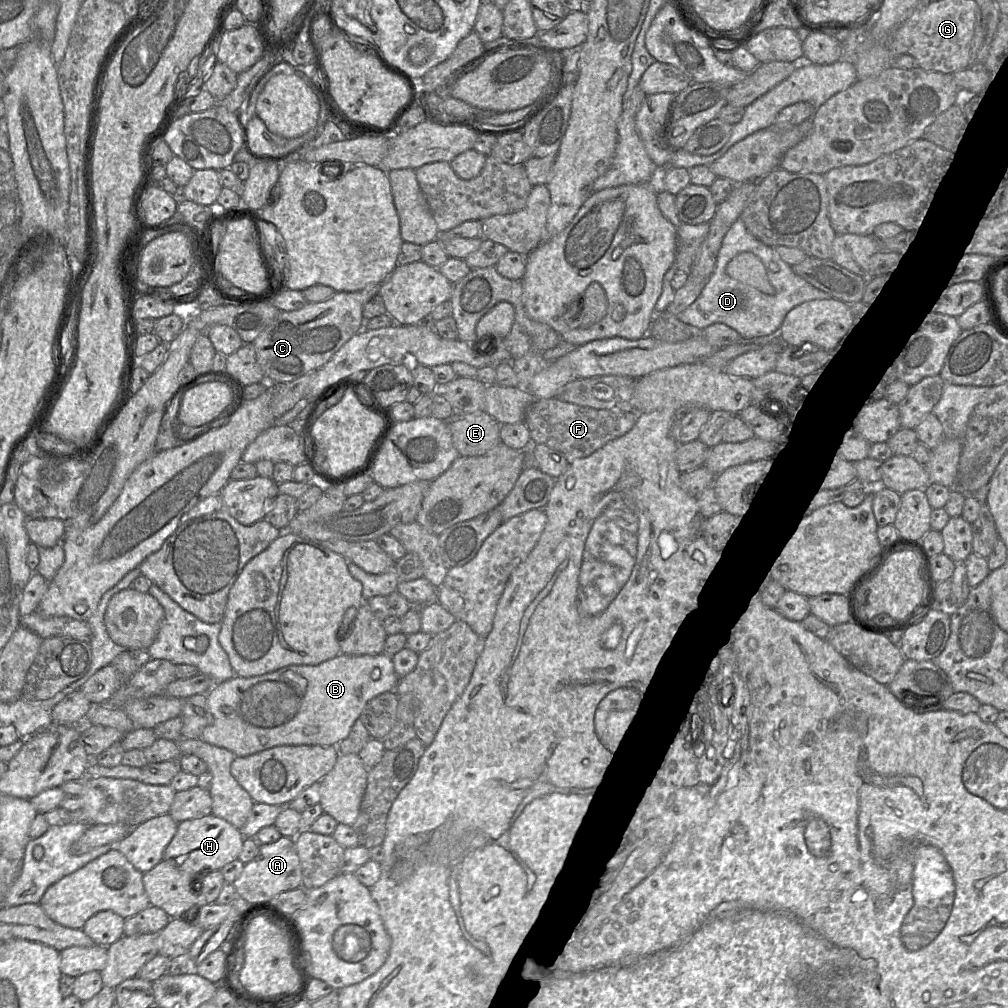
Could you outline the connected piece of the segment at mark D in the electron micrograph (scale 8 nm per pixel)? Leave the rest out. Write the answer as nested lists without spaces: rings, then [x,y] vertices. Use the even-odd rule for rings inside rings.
[[[738,218],[731,225],[722,240],[721,247],[716,258],[715,269],[702,289],[700,295],[690,306],[676,316],[679,320],[692,327],[694,331],[701,331],[713,323],[723,323],[736,330],[741,337],[755,338],[766,335],[777,335],[786,314],[797,305],[800,305],[806,301],[828,299],[830,297],[831,296],[826,292],[819,290],[802,277],[795,274],[792,270],[792,266],[781,260],[779,255],[774,251],[773,247],[764,244],[759,239],[754,237],[747,230],[744,222]],[[742,252],[752,252],[762,261],[766,270],[768,281],[774,288],[773,294],[766,294],[756,287],[734,279],[728,275],[726,272],[728,263],[736,255]]]

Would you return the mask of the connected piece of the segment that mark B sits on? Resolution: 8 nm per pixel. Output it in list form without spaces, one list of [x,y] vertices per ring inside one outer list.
[[[340,653],[334,658],[323,661],[318,665],[289,665],[278,670],[254,677],[240,677],[235,675],[233,678],[215,683],[207,692],[207,704],[213,716],[213,723],[206,726],[202,731],[200,740],[231,751],[237,756],[248,756],[256,752],[280,745],[337,745],[350,733],[351,727],[359,718],[367,702],[373,697],[386,691],[394,691],[398,684],[399,677],[394,670],[392,657],[380,653],[377,655],[346,655]]]

